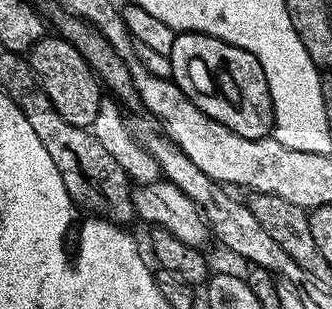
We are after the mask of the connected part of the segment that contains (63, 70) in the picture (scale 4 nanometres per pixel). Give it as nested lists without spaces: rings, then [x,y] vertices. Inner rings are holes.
[[[46,35],[34,43],[27,54],[27,60],[44,100],[53,103],[55,110],[67,123],[85,129],[93,126],[95,115],[99,115],[103,86],[97,74],[88,65],[87,59],[75,46],[58,35]]]

